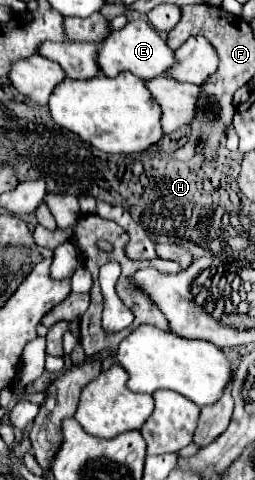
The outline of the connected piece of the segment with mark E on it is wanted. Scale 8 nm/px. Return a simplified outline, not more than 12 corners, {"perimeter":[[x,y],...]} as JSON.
{"perimeter":[[142,18],[98,44],[106,76],[166,74],[172,50]]}

